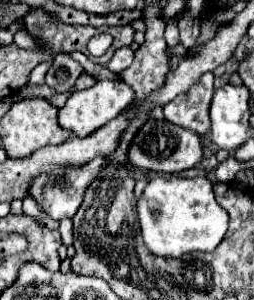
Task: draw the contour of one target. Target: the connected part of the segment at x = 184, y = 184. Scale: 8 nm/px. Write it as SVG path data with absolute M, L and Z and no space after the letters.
M155 177L147 183L141 199L137 201L139 213L139 229L147 249L157 257L179 259L185 253L209 253L213 251L223 235L227 233L229 215L215 201L213 181L205 177L195 179L163 179Z

